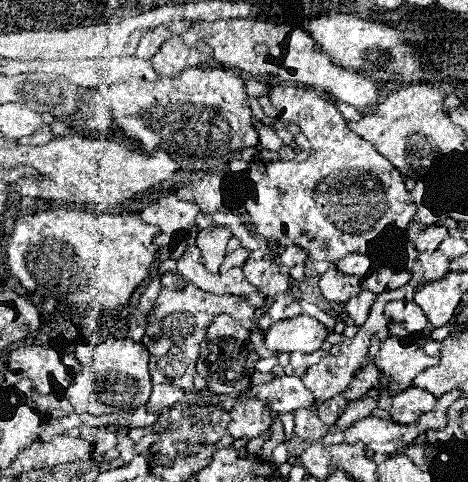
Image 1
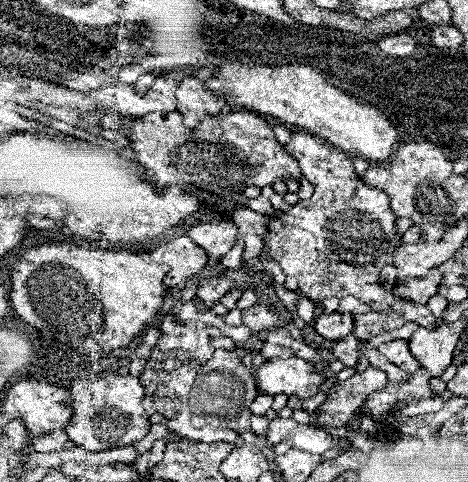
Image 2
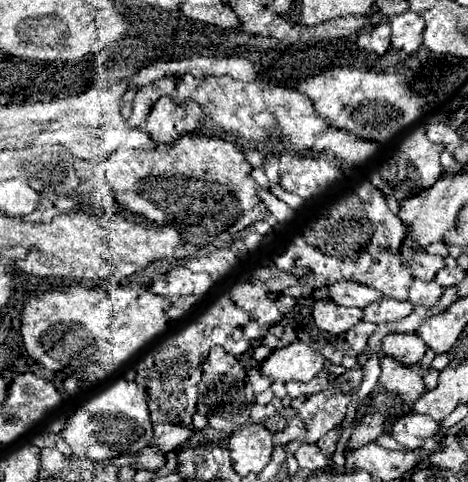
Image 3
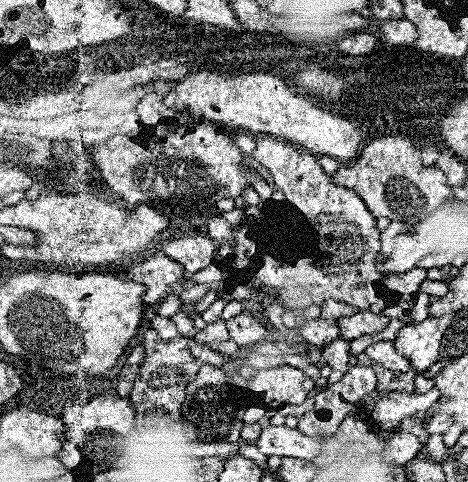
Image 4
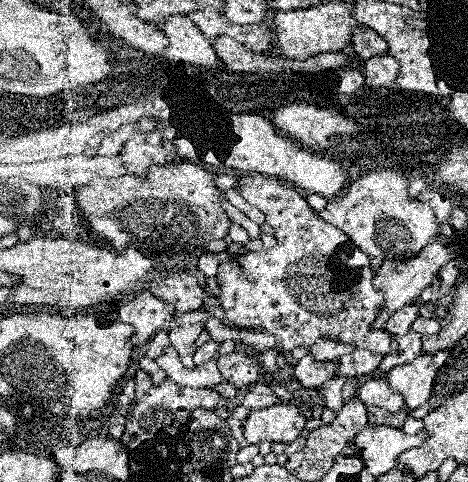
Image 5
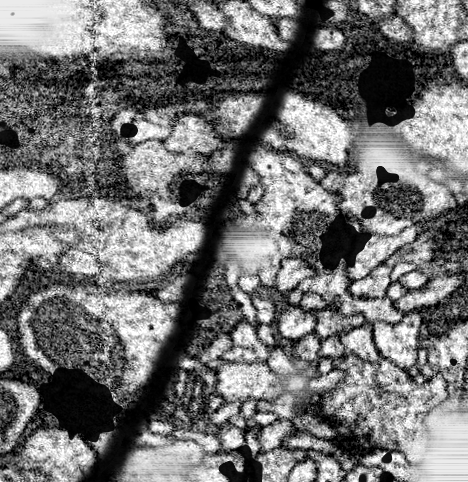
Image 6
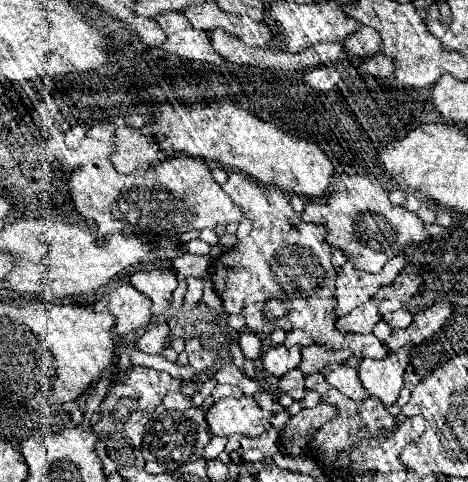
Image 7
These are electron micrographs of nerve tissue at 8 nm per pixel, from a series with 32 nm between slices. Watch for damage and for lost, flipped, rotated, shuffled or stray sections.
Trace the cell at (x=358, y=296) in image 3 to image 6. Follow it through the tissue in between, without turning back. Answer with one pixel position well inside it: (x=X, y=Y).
(x=310, y=302)

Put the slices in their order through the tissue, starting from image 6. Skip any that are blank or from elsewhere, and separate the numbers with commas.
6, 7, 2, 4, 5, 1, 3

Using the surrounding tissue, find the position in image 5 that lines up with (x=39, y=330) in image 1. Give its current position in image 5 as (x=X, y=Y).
(x=18, y=434)

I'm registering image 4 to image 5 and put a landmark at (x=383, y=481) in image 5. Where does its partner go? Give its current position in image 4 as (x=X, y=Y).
(x=391, y=441)

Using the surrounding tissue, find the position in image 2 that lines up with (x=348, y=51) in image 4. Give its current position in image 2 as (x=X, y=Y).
(x=388, y=49)

